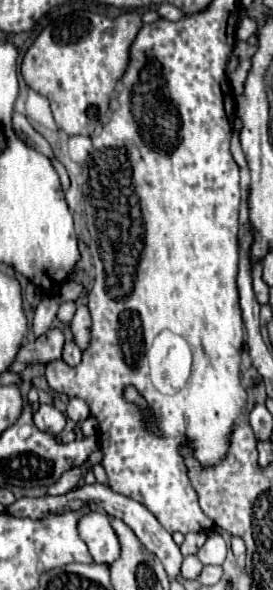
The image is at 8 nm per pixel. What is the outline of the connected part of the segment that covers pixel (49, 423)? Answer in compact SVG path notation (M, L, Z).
M40 405L40 409L34 413L34 423L40 431L46 431L58 437L66 425L66 419L54 405Z

